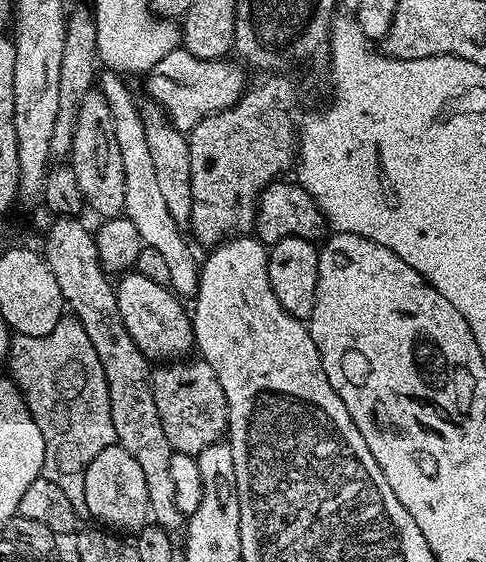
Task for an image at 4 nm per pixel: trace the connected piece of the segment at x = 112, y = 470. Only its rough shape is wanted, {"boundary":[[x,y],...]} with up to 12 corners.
{"boundary":[[117,443],[85,471],[89,516],[136,533],[149,522],[144,473]]}

